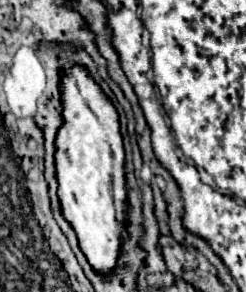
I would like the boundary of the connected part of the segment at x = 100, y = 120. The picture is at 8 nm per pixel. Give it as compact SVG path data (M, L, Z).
M84 65L62 69L58 89L62 103L62 125L58 127L54 139L54 167L62 215L76 231L78 245L90 267L100 275L110 275L118 265L128 215L124 173L126 153L122 145L118 111Z

